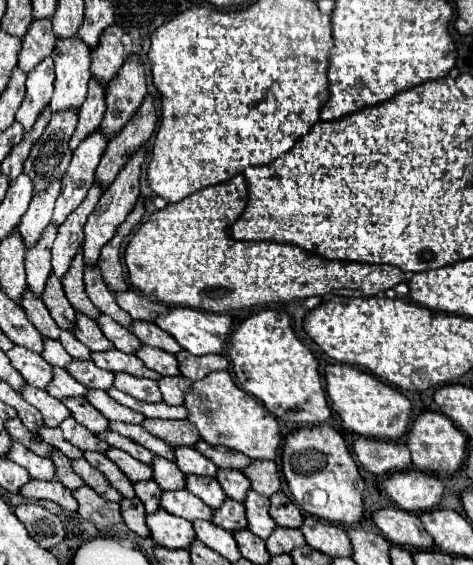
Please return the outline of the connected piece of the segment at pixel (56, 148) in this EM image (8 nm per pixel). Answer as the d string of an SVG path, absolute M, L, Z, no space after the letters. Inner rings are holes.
M66 109L62 113L52 113L40 139L32 145L30 155L24 163L24 173L34 181L36 191L42 191L50 181L62 177L68 169L72 151L68 141L76 129L76 109Z

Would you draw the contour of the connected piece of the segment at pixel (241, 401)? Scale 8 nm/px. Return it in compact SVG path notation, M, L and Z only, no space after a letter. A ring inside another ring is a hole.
M216 371L210 373L208 377L192 383L192 389L184 397L184 407L188 409L188 421L198 429L200 437L212 445L224 445L234 451L244 453L250 459L276 459L278 457L278 447L280 447L280 431L278 431L278 421L246 391L242 391L230 377L228 371Z

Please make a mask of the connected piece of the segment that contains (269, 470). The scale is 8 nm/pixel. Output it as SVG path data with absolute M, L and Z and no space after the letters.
M252 461L248 469L242 471L256 493L270 497L276 491L280 491L280 475L274 461Z

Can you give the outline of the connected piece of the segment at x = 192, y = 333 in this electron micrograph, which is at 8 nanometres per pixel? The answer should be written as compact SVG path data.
M174 307L166 315L156 317L154 323L170 333L178 345L192 355L222 353L232 331L232 317L192 307Z

